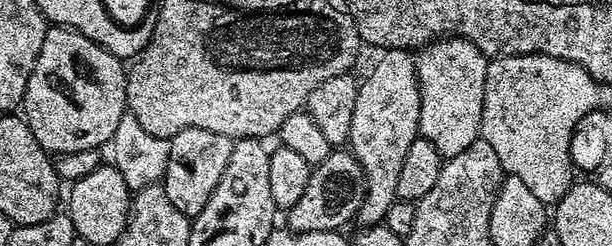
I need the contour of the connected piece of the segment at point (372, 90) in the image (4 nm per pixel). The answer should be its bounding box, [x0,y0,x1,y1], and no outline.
[348,48,422,226]

